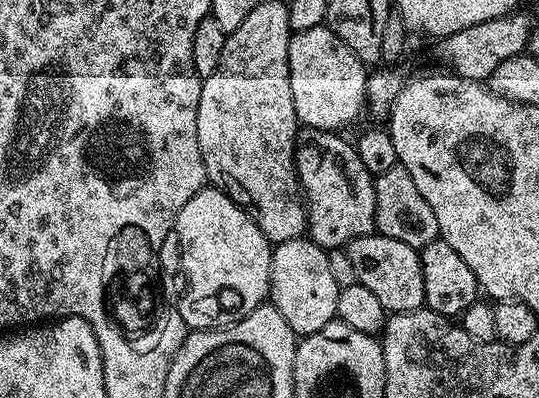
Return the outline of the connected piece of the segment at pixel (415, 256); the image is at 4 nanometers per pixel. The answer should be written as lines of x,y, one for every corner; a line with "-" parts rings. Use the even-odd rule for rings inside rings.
373,232
363,234
350,240
346,247
350,264
354,264
356,280
382,303
382,308
389,315
419,310
425,305
424,277
420,263
420,250
410,244
402,244
402,240
394,240
390,236

